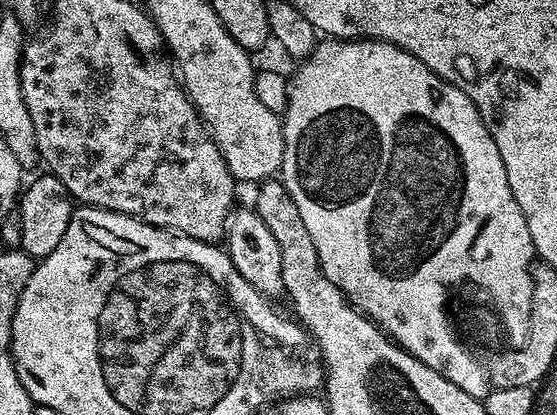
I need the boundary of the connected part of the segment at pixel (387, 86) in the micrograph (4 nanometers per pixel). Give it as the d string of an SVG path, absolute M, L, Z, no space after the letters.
M375 38L319 41L310 57L299 66L302 67L295 72L294 78L292 74L286 112L281 115L284 156L280 180L288 188L292 200L296 200L296 208L300 208L300 216L308 227L308 236L312 236L312 244L316 244L316 256L320 256L324 276L328 276L328 280L332 280L332 284L336 284L336 288L340 288L353 305L412 357L428 364L432 372L440 372L444 380L452 380L452 384L468 392L468 396L485 399L485 394L492 390L490 382L487 378L482 378L482 370L478 370L478 366L474 366L474 362L470 362L470 358L466 358L466 354L462 354L462 350L454 346L454 338L450 338L450 330L446 330L446 318L442 318L442 290L446 290L450 282L458 282L458 278L474 278L474 282L481 283L493 295L502 317L506 318L506 326L510 326L504 337L505 341L523 346L528 336L528 320L532 312L530 267L534 265L536 255L532 232L528 232L524 212L520 212L520 204L516 204L516 196L512 196L508 172L504 172L504 160L500 160L500 148L496 148L496 140L492 140L476 104L472 104L463 90L456 88L448 80L432 72L428 64L412 56L412 52Z

